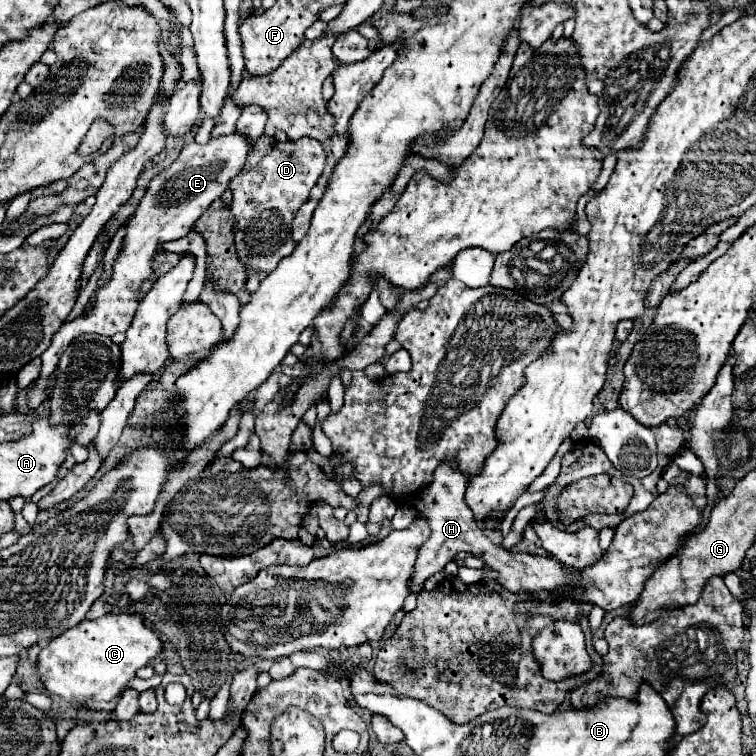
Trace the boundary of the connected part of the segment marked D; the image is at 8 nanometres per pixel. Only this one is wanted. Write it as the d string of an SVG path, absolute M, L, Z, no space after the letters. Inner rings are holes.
M301 138L297 142L285 142L277 144L271 154L267 154L255 168L241 172L231 180L231 192L233 192L233 202L231 202L231 214L235 218L235 244L239 252L239 260L243 260L245 268L255 268L263 276L269 274L281 258L291 256L295 250L295 244L291 244L291 220L295 218L295 212L303 206L303 202L309 200L311 188L317 184L321 172L325 168L325 150L321 142L313 138Z

